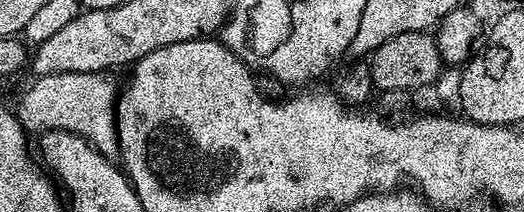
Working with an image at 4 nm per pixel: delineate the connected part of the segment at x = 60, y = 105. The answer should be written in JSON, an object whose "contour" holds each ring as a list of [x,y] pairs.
{"contour":[[[53,72],[38,77],[35,84],[19,99],[19,123],[28,133],[68,131],[92,143],[108,157],[119,150],[119,134],[115,128],[117,87],[110,74],[97,72]]]}

